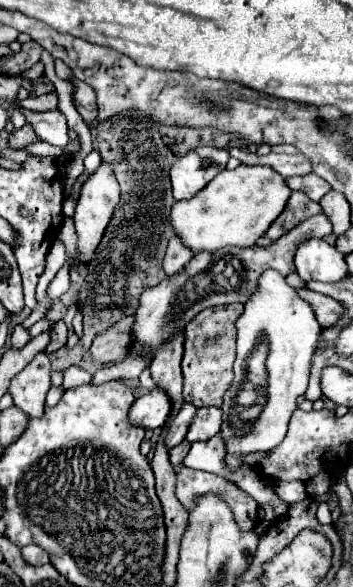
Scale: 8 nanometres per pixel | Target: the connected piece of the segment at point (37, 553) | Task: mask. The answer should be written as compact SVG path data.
M36 544L24 546L22 548L22 556L24 556L24 560L28 560L28 564L34 564L34 566L42 566L42 564L48 562L48 554Z

